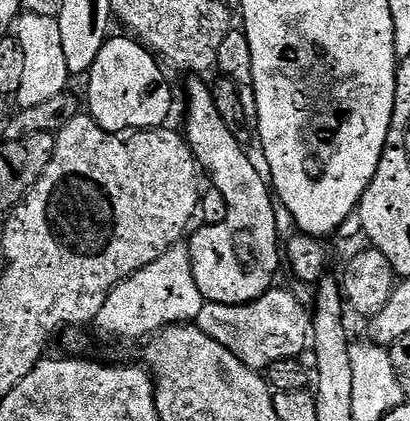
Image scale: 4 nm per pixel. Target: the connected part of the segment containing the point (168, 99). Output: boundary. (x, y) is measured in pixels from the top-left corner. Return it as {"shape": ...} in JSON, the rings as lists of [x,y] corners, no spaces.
{"shape":[[[109,37],[86,76],[87,114],[104,131],[113,133],[131,133],[151,127],[163,127],[169,122],[168,115],[173,114],[174,87],[163,76],[164,67],[143,43],[132,37],[127,38]]]}

